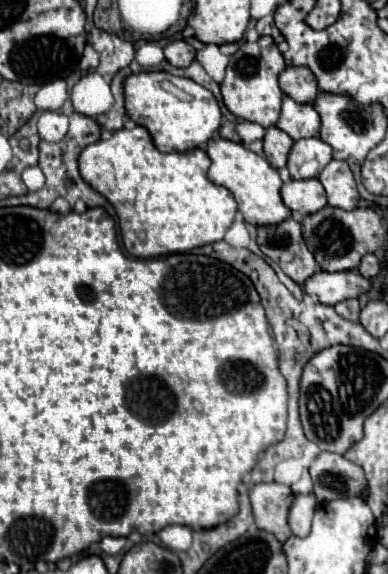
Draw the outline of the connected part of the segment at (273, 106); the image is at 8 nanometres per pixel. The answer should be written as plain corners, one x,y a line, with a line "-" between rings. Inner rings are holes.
261,36
253,44
247,42
229,60
227,74
225,74
223,84
221,84
221,94
223,94
225,106
237,118
257,122
263,128
275,126
279,120
279,114
281,114
281,98
283,98
283,92
279,88
277,78
285,68
287,68
285,60
283,60
281,52
277,50
277,44
273,42
271,36

